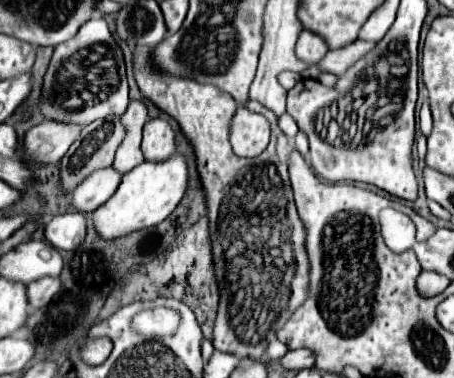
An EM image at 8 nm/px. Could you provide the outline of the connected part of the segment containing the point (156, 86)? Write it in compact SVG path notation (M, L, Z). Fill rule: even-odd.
M151 49L135 53L133 69L143 97L177 119L195 147L199 177L207 193L217 281L233 281L233 289L223 287L221 291L213 347L237 357L261 359L277 329L307 297L309 259L287 175L291 145L277 125L277 115L253 101L249 109L265 115L271 123L271 143L255 159L237 157L229 145L229 121L238 107L231 95L215 85L155 69Z

